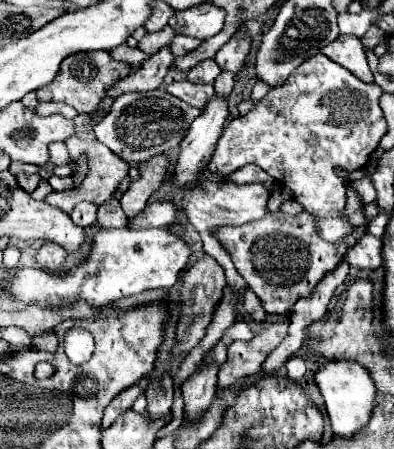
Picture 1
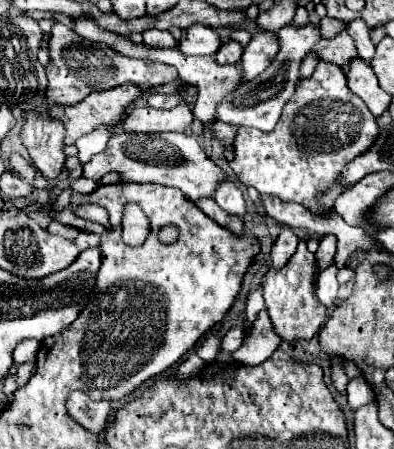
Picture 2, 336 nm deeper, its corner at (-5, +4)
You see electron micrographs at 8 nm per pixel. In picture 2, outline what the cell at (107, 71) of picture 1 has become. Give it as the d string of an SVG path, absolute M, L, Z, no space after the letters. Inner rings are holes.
M55 24L51 30L51 42L49 42L49 64L47 64L47 100L53 104L71 106L81 102L91 92L109 90L121 84L135 84L141 90L149 90L153 86L171 82L177 78L177 70L169 64L153 62L153 60L139 60L121 56L121 52L109 48L107 44L85 40L77 36L71 28L63 24Z

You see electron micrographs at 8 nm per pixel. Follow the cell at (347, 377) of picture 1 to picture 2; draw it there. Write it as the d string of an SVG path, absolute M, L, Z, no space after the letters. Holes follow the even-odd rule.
M363 378L349 380L349 384L347 384L347 398L349 398L349 406L353 410L357 410L357 408L361 408L365 404L371 404L375 400L371 386Z

